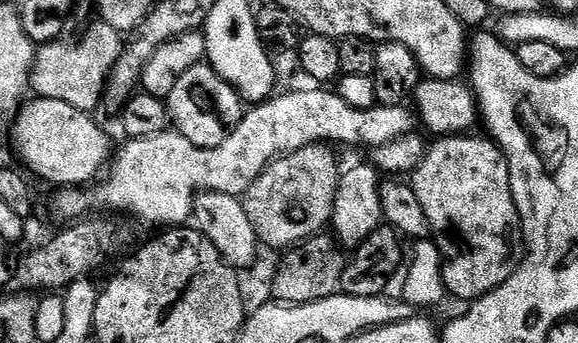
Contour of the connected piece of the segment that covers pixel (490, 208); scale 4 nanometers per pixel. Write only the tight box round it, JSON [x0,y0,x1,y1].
[411,136,523,304]

